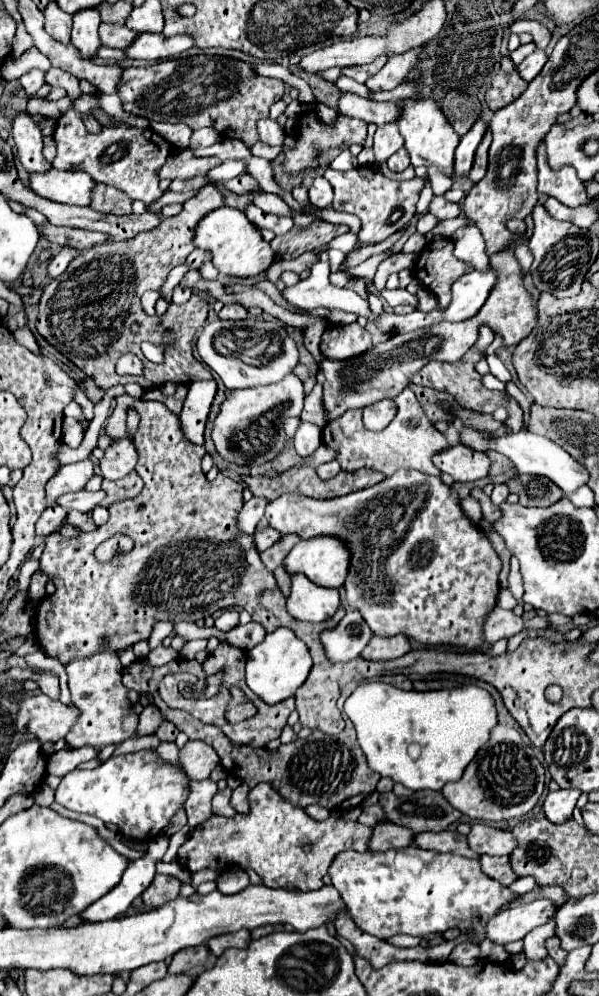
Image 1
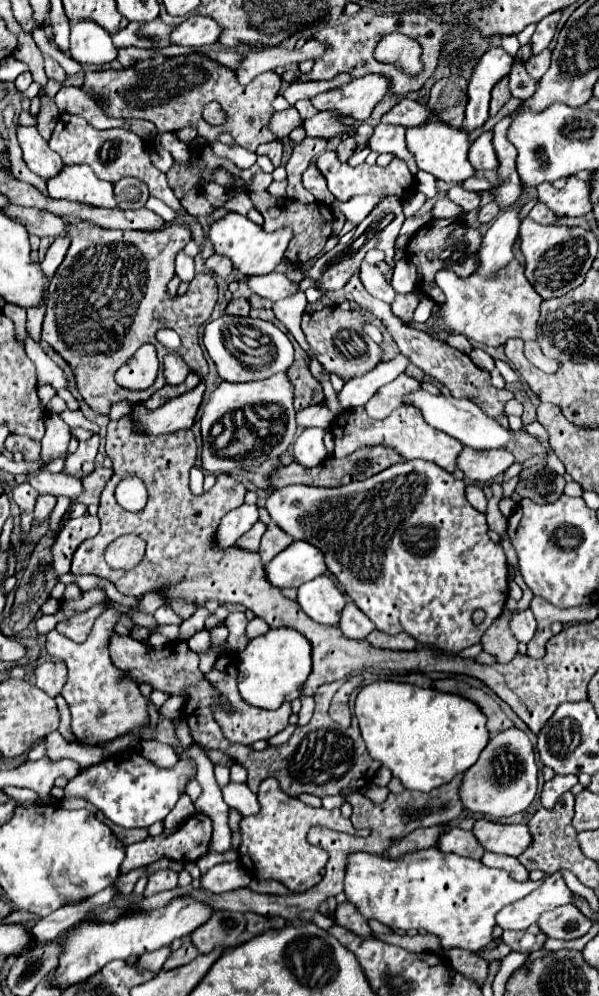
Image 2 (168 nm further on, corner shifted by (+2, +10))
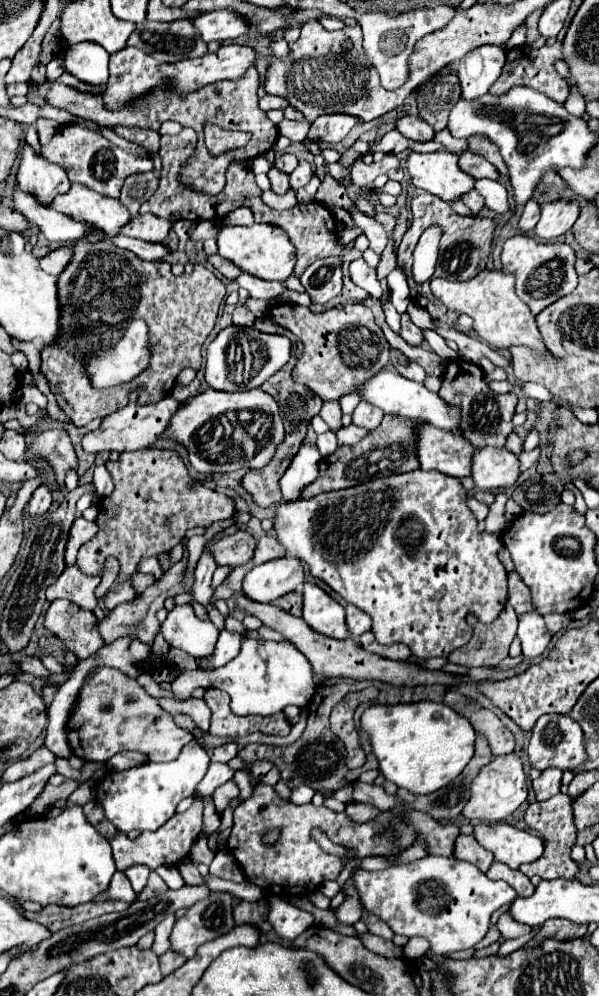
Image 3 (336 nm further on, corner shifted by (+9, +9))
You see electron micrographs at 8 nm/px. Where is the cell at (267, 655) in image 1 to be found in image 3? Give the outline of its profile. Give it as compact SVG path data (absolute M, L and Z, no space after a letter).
M246 639L240 647L240 653L224 667L212 671L184 671L170 685L178 701L190 699L196 687L218 687L230 695L230 707L236 715L274 715L286 705L304 707L316 691L316 683L312 681L312 667L298 649L294 649L290 641L264 639Z

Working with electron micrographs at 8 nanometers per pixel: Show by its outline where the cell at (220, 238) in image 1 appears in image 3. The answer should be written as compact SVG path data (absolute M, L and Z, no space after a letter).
M254 223L250 227L238 225L224 225L218 231L218 253L238 265L244 273L250 273L260 279L270 281L284 281L294 271L294 245L290 243L288 233L278 225L268 223Z

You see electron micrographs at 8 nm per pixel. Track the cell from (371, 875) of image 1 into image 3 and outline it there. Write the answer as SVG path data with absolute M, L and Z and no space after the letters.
M428 855L384 871L354 869L350 879L362 905L370 913L386 921L398 935L426 937L432 955L472 949L484 939L492 913L518 897L508 883L488 879L486 873L478 871L474 865L438 855Z

